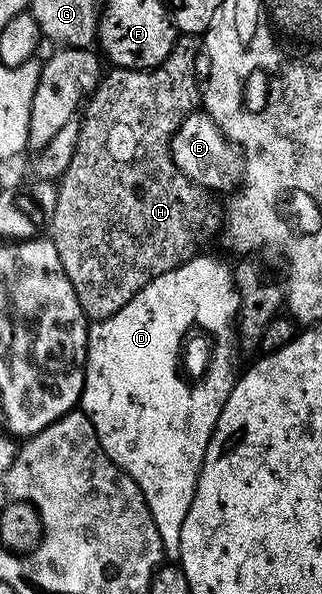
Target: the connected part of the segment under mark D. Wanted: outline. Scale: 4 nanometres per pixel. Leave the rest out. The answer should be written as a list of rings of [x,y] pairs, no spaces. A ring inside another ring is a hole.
[[[197,253],[178,268],[150,280],[150,284],[137,292],[130,304],[122,304],[114,316],[89,325],[88,359],[84,365],[84,391],[80,397],[80,406],[94,424],[94,432],[106,456],[110,456],[112,463],[138,484],[150,508],[150,516],[154,516],[158,536],[162,536],[165,555],[172,560],[180,556],[182,520],[186,520],[190,500],[194,500],[196,481],[212,429],[218,424],[218,416],[238,377],[234,319],[240,309],[240,300],[236,297],[234,270],[222,259],[204,253]],[[197,321],[220,334],[220,354],[216,354],[212,374],[206,374],[198,383],[186,384],[179,381],[181,371],[177,370],[175,348],[182,328]]]

